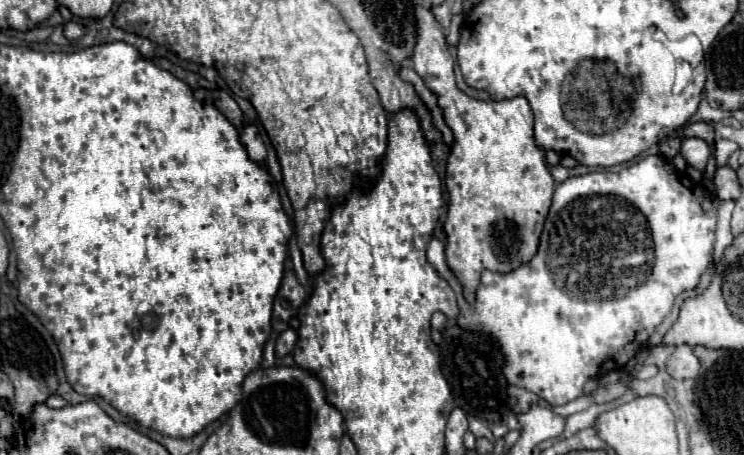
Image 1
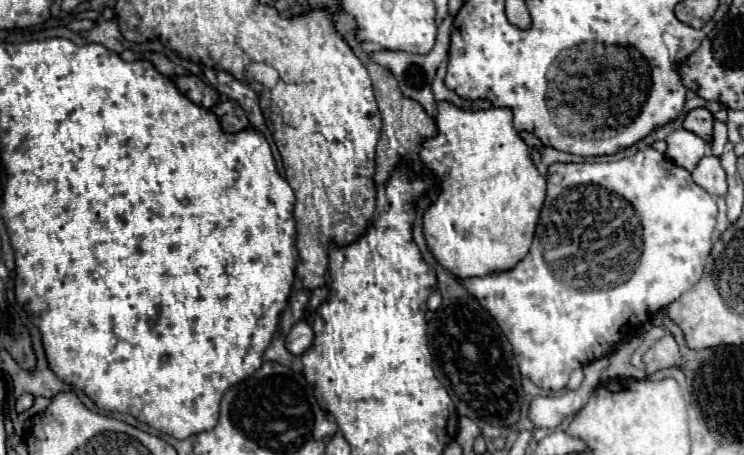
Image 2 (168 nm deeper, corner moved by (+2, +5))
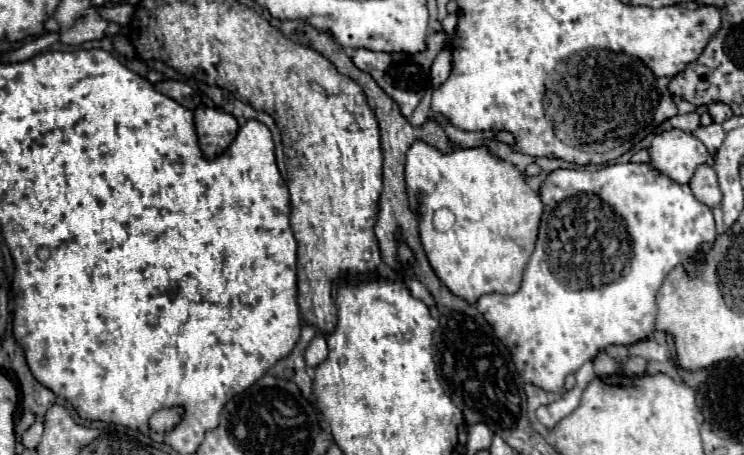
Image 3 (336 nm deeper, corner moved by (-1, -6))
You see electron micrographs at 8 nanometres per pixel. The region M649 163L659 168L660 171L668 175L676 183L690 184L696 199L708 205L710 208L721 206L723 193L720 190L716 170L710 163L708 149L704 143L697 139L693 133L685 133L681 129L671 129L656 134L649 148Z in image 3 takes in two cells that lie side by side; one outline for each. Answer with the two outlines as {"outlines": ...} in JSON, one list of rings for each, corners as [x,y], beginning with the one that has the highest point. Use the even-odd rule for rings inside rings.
{"outlines":[[[[681,129],[656,134],[649,152],[649,163],[681,184],[689,184],[696,168],[711,159],[704,143]]],[[[712,163],[699,165],[689,184],[696,199],[710,208],[721,206],[723,193]]]]}

